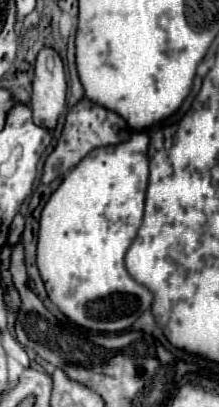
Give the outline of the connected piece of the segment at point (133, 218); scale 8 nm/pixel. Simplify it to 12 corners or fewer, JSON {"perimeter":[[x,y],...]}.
{"perimeter":[[145,133],[93,149],[43,207],[37,267],[79,327],[129,329]]}

